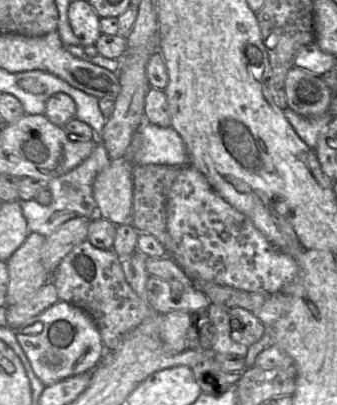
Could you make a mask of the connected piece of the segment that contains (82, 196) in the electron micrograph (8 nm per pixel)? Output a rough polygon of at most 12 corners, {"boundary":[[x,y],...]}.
{"boundary":[[91,154],[46,183],[50,204],[21,201],[29,232],[48,237],[73,218],[98,217],[93,182],[110,161]]}

